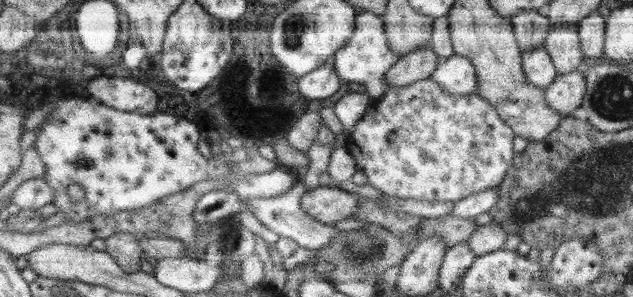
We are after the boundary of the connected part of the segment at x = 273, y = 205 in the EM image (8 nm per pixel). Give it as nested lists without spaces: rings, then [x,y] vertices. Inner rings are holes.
[[[302,181],[294,183],[286,194],[276,196],[275,198],[246,198],[247,207],[244,210],[252,212],[258,220],[268,227],[272,232],[276,232],[280,237],[291,238],[297,242],[302,248],[317,249],[328,245],[332,239],[337,238],[344,232],[338,230],[332,225],[327,225],[318,220],[314,220],[312,216],[308,216],[301,208],[302,196],[307,193]]]

